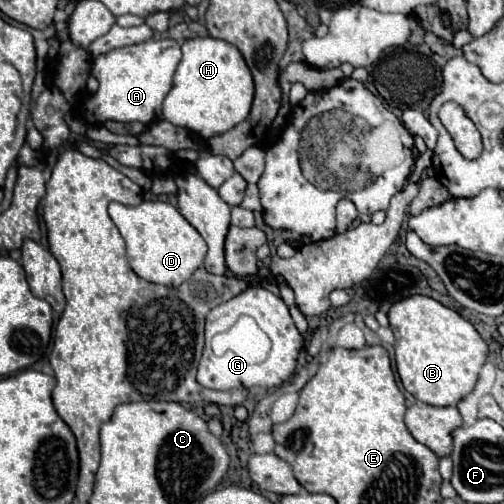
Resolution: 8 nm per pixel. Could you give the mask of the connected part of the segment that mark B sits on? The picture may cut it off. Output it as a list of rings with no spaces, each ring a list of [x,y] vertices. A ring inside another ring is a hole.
[[[411,295],[389,309],[389,325],[395,333],[395,363],[403,387],[419,401],[435,407],[457,405],[477,383],[487,359],[487,343],[475,327],[457,311],[425,295]]]

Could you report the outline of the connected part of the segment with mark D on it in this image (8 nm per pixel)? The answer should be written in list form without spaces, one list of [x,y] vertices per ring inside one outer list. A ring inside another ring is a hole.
[[[149,199],[137,207],[127,207],[111,201],[109,217],[127,243],[127,259],[131,269],[141,279],[167,287],[179,287],[197,267],[203,265],[207,253],[205,239],[171,203]]]

